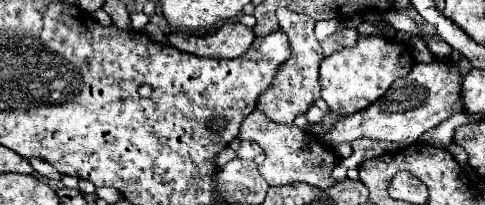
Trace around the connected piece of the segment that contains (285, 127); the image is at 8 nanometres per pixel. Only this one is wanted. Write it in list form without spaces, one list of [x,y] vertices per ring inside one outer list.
[[[254,110],[246,116],[246,120],[240,124],[240,138],[242,140],[256,140],[266,158],[260,164],[260,172],[266,178],[270,186],[282,186],[290,182],[306,182],[318,188],[330,188],[336,184],[332,180],[332,168],[340,162],[340,156],[332,146],[328,146],[322,138],[314,136],[308,130],[300,130],[296,124],[276,124],[274,120],[268,120],[264,112]]]

